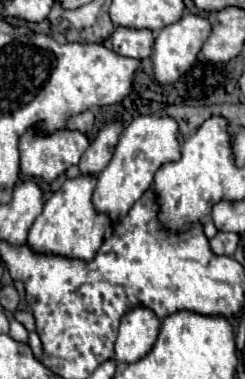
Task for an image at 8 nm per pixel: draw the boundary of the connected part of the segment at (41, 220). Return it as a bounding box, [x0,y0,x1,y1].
[28,175,112,261]

